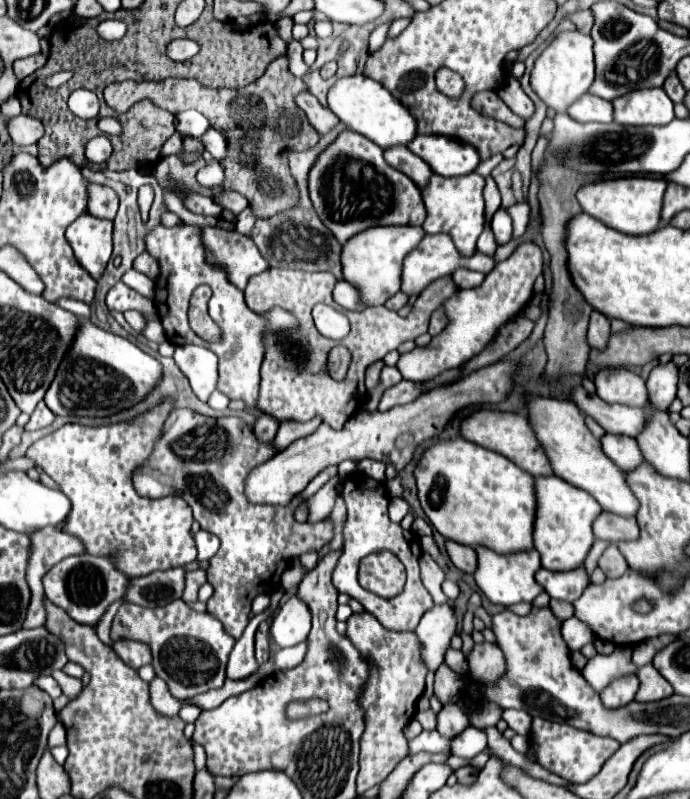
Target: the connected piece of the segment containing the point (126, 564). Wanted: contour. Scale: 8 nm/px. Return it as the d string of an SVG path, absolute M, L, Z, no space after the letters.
M174 398L162 400L158 406L150 408L148 412L118 424L108 426L82 426L82 424L64 424L56 432L40 438L34 442L26 456L36 460L38 468L42 468L52 480L58 482L60 490L70 498L72 512L68 514L68 522L64 526L66 532L78 536L92 556L110 556L114 564L126 576L146 576L156 570L168 570L176 566L184 566L196 560L196 544L190 532L192 526L192 508L176 494L166 498L142 498L134 492L132 474L140 464L148 460L156 440L160 438L164 420L174 408Z

